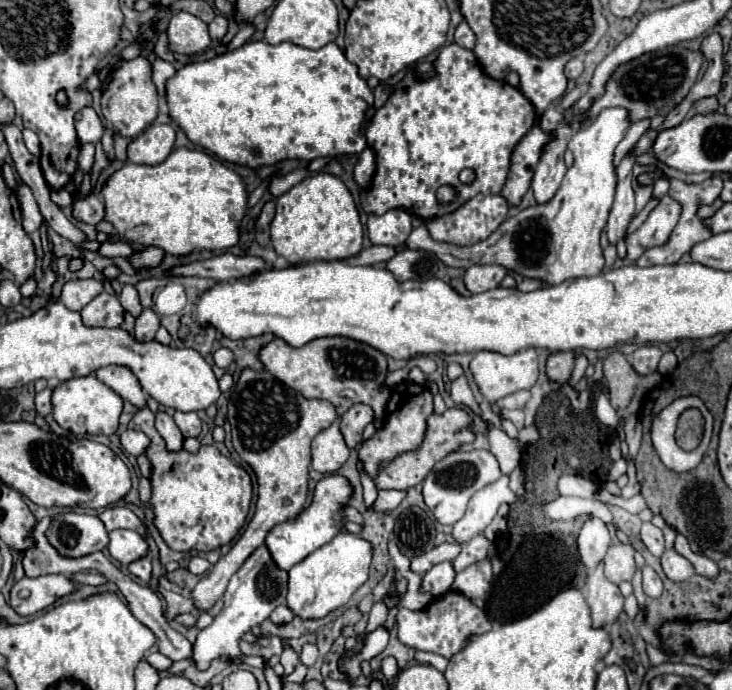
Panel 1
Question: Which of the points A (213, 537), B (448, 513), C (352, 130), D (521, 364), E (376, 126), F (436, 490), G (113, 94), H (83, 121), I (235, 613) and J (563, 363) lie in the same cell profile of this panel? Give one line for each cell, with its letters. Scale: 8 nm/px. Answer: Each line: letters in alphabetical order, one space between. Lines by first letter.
A
B F
C
D
E
G
H
I
J

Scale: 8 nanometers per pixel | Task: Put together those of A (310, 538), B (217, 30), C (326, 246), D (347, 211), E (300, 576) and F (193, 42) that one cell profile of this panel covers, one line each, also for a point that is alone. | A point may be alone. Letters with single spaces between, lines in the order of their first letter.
A
B
C D
E
F

